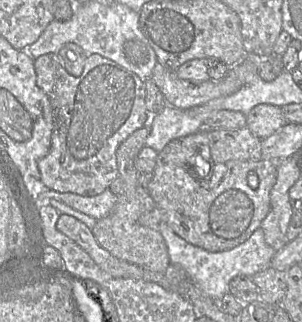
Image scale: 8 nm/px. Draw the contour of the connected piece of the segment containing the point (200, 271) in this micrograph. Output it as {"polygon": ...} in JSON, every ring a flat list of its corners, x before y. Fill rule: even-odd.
{"polygon":[[164,221,158,225,157,231,164,238,172,267,181,268,191,283,213,300,221,300,229,292,229,283,235,277,252,277,257,272,269,267,277,252,266,243,264,232,260,227,242,244,233,249,219,252,210,252,192,245,172,231]]}

